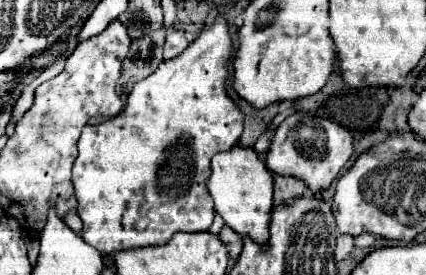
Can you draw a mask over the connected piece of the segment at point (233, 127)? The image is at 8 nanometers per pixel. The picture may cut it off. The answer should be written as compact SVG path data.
M217 16L213 24L203 26L203 30L199 32L199 36L185 48L183 54L179 54L177 58L171 60L163 60L159 64L159 68L143 78L139 84L133 86L125 108L111 120L105 120L101 124L95 126L85 126L83 134L79 138L79 156L73 164L73 186L75 186L75 196L79 200L79 208L77 214L79 218L83 218L83 230L81 236L87 244L91 244L93 248L97 248L99 252L105 252L109 256L113 256L119 250L129 250L129 248L139 248L139 246L157 246L157 244L165 244L175 232L183 230L183 232L203 232L209 230L209 226L213 224L213 200L207 192L207 180L211 176L211 158L217 152L229 150L241 136L243 132L243 112L239 110L239 106L227 96L227 76L229 76L229 58L233 56L233 40L231 40L231 32L229 32L229 22L225 20L225 16Z

